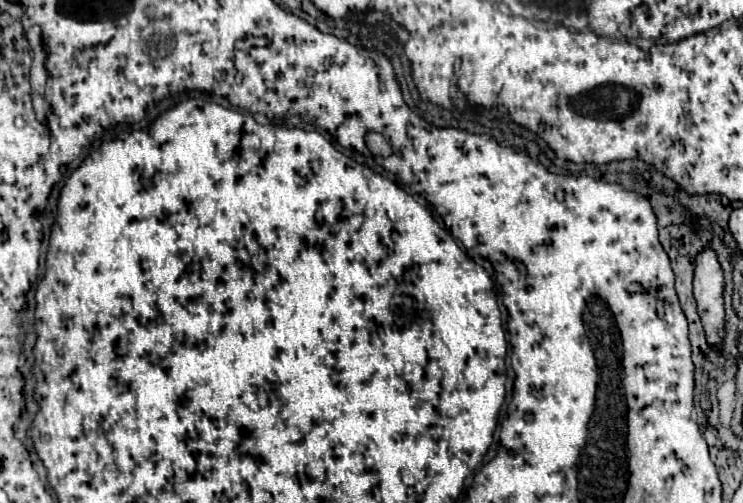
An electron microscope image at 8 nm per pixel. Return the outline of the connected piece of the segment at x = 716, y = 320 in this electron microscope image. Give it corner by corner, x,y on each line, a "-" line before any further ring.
705,250
697,256
693,292
697,310
705,326
705,334
711,346
721,344
721,328
725,324
723,314
723,270
713,250

